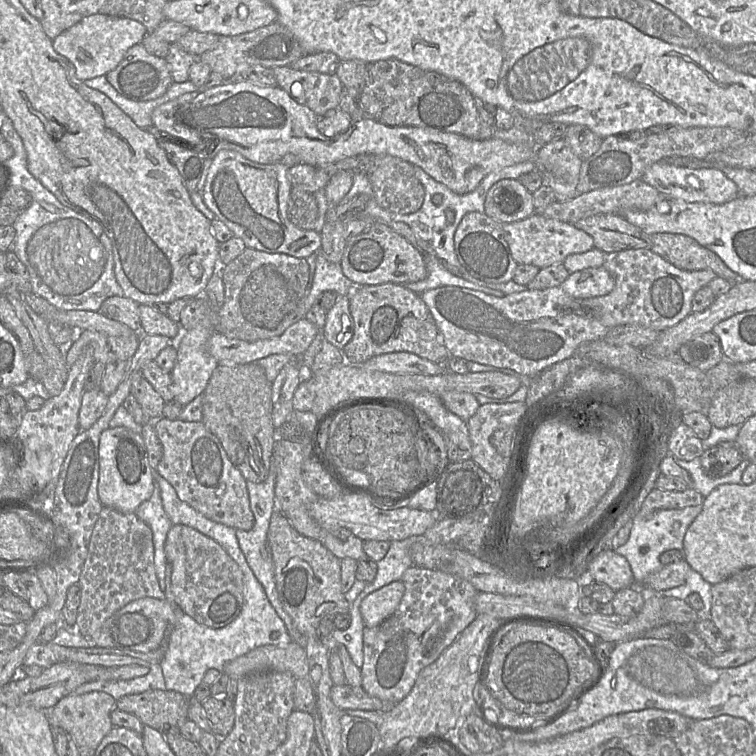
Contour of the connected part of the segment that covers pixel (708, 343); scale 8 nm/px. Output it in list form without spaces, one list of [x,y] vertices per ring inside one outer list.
[[[712,332],[703,333],[685,342],[677,354],[685,363],[703,372],[724,359],[719,339]]]

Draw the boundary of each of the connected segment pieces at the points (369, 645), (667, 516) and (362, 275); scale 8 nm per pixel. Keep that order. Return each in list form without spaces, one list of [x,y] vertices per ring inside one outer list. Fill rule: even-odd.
[[[417,566],[409,567],[401,580],[405,591],[396,611],[374,628],[364,627],[363,656],[361,667],[363,689],[371,696],[385,703],[399,703],[412,690],[423,668],[433,663],[457,638],[457,636],[477,617],[475,596],[477,590],[467,580],[438,570]]]
[[[702,505],[685,507],[683,509],[663,509],[650,516],[639,513],[630,521],[631,533],[628,541],[614,549],[628,561],[636,585],[646,585],[646,579],[659,571],[664,565],[660,563],[660,556],[668,550],[682,550],[685,533],[695,518],[702,511]]]
[[[370,222],[362,233],[347,239],[340,265],[355,285],[405,284],[427,276],[424,256],[403,236],[378,222]]]

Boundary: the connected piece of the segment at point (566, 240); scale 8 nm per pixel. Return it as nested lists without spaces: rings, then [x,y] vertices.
[[[539,211],[523,220],[503,224],[503,230],[510,253],[517,264],[533,265],[540,269],[562,264],[567,256],[594,248],[593,238],[585,231],[571,223],[545,217]]]

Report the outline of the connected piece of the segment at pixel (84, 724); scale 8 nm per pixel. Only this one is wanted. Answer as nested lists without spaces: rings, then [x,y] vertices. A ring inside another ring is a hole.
[[[92,691],[85,694],[69,694],[63,697],[50,711],[48,718],[52,728],[64,729],[81,748],[95,749],[114,727],[111,712],[116,709],[116,700],[105,692]]]

